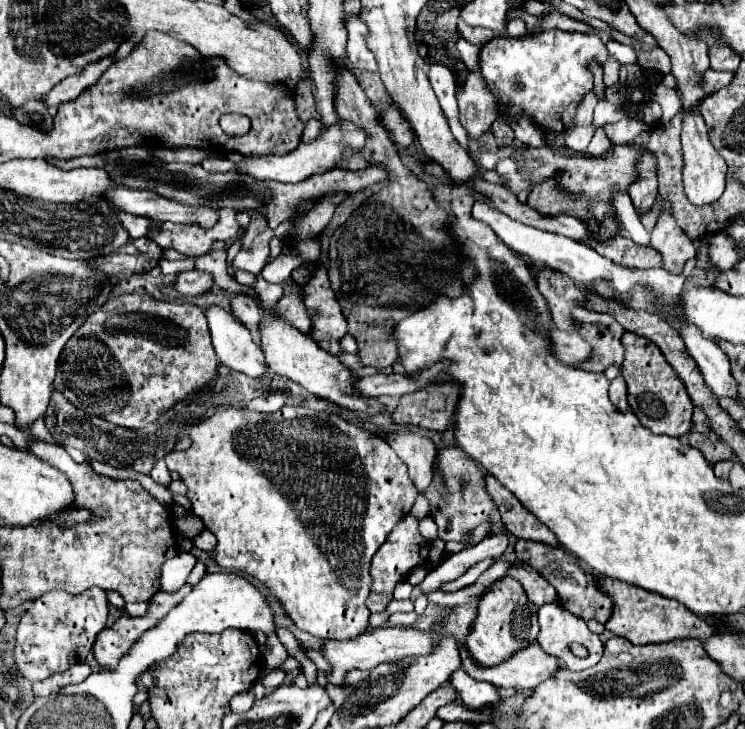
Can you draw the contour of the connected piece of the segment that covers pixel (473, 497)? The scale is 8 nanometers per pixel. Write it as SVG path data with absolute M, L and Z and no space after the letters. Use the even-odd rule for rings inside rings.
M445 447L439 451L439 467L441 473L439 477L433 479L431 487L423 493L429 503L431 503L431 517L435 519L439 527L439 537L447 541L463 541L469 531L473 531L477 525L485 523L491 509L493 501L491 495L485 489L485 469L481 469L471 457L467 457L459 447ZM441 481L445 485L441 485Z

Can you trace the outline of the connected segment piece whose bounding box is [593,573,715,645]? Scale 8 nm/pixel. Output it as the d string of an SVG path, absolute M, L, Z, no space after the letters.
M595 575L597 589L601 593L607 593L607 597L613 599L613 615L605 623L605 629L613 635L629 639L633 645L647 645L647 643L663 643L677 637L695 637L695 639L707 639L715 633L715 629L703 621L701 617L695 617L685 605L679 605L679 601L671 601L659 593L651 593L645 589L639 589L635 585L627 585L623 581L615 581L609 577Z

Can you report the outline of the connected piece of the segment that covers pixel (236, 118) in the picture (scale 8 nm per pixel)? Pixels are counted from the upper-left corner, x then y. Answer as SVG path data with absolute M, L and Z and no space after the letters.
M223 115L221 129L227 135L245 135L249 131L249 117L245 115Z

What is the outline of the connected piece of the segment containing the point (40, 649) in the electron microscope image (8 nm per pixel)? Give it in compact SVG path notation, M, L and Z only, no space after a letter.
M99 587L83 591L83 595L71 593L43 593L23 613L17 627L15 665L29 681L43 681L53 673L61 673L75 663L83 663L91 653L95 637L107 627L109 603L107 593Z

